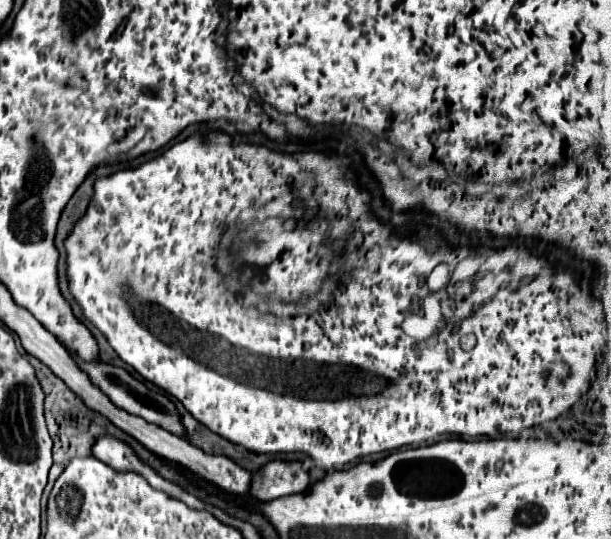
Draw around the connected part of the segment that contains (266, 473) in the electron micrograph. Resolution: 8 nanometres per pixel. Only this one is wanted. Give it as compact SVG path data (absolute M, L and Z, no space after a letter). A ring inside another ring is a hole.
M271 461L261 469L259 475L253 475L251 495L261 501L273 501L279 497L303 493L309 489L309 483L309 475L301 463Z

